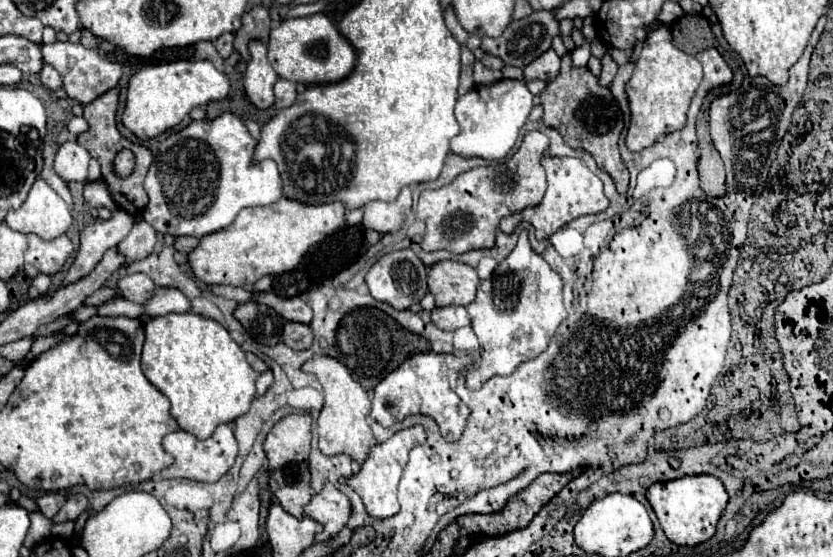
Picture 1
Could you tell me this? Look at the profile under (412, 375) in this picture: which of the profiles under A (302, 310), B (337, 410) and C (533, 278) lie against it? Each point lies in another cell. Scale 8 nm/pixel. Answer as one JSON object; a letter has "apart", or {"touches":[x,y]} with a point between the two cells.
{"A":"apart","B":{"touches":[371,404]},"C":{"touches":[473,368]}}

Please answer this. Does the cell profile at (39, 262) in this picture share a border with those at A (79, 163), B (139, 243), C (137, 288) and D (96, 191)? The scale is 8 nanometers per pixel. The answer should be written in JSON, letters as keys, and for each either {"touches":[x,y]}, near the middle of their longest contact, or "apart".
{"A":"apart","B":"apart","C":"apart","D":"apart"}

